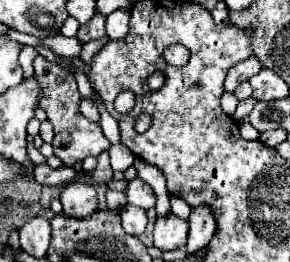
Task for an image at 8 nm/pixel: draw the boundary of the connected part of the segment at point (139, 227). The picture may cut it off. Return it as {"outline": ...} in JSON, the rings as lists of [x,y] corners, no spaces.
{"outline":[[[125,205],[121,211],[121,223],[123,223],[123,229],[125,233],[129,235],[139,235],[145,231],[145,225],[147,225],[147,213],[141,211],[141,207],[129,207]]]}

